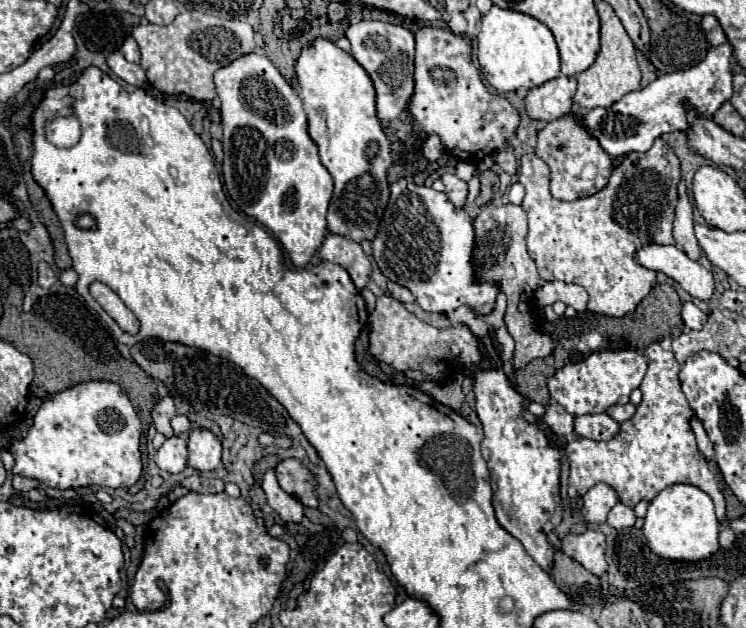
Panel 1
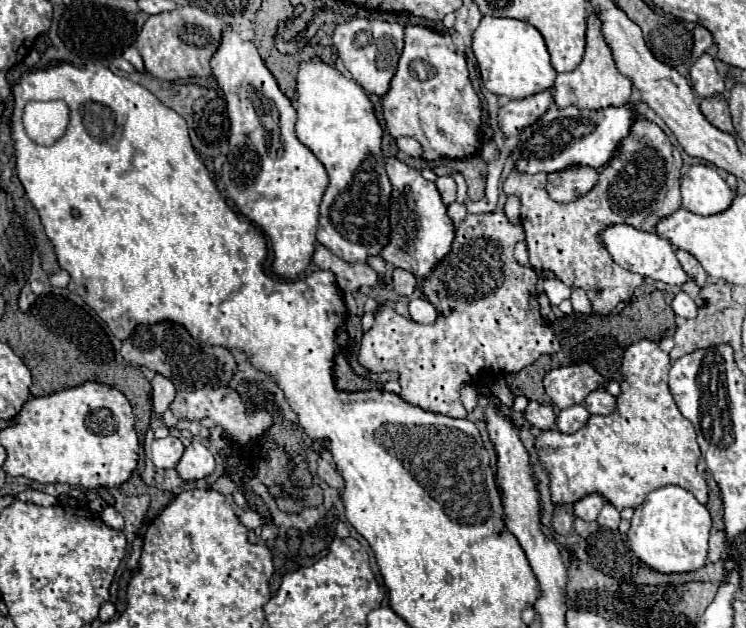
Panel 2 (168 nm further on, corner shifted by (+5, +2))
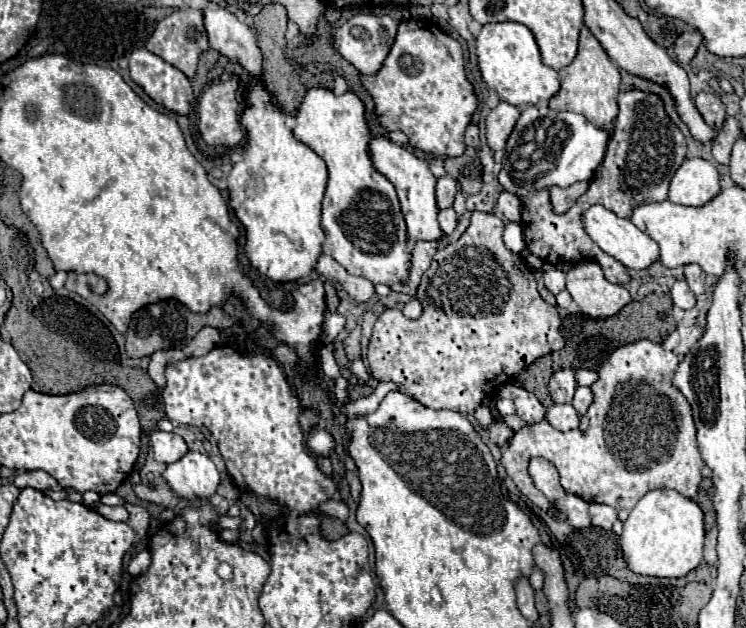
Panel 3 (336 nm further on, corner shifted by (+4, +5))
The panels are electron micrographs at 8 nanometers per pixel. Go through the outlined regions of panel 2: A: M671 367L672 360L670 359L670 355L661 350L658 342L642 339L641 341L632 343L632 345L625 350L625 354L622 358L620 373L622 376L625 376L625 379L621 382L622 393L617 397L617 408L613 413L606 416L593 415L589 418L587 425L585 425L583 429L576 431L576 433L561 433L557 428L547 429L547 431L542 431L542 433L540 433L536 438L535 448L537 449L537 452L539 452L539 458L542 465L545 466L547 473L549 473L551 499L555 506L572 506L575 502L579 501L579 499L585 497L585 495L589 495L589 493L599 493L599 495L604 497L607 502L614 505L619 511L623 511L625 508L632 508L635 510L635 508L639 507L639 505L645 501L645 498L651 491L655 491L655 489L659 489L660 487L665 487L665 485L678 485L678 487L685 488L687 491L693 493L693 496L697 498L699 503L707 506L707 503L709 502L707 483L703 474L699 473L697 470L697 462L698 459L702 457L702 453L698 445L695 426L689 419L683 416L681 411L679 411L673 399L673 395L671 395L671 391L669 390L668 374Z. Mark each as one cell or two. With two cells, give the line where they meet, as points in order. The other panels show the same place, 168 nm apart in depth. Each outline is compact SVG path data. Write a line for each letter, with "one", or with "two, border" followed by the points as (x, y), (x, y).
A: one

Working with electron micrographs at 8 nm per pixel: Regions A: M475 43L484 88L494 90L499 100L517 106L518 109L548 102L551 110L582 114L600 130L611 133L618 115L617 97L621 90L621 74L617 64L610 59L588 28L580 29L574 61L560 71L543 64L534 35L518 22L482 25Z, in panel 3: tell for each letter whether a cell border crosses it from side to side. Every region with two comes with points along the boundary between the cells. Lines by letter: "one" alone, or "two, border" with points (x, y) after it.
A: two, border (558, 71), (559, 90), (547, 101)

